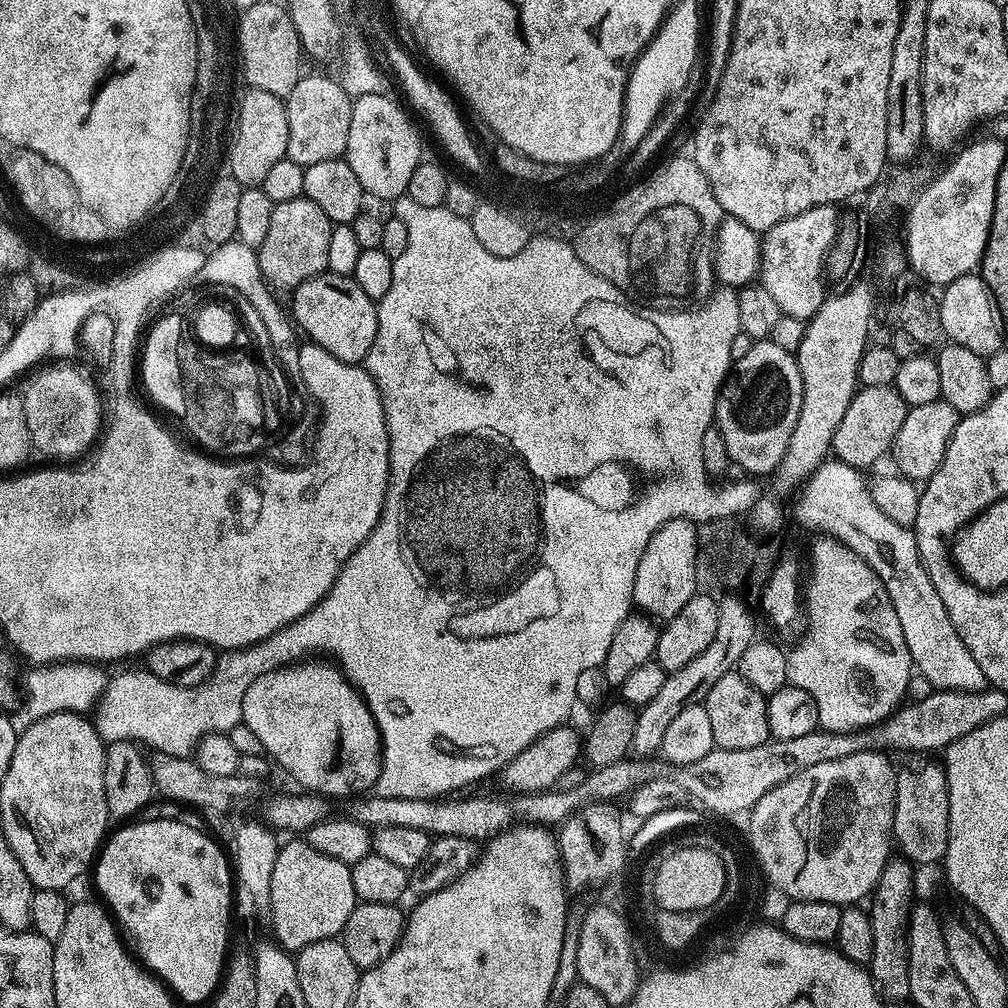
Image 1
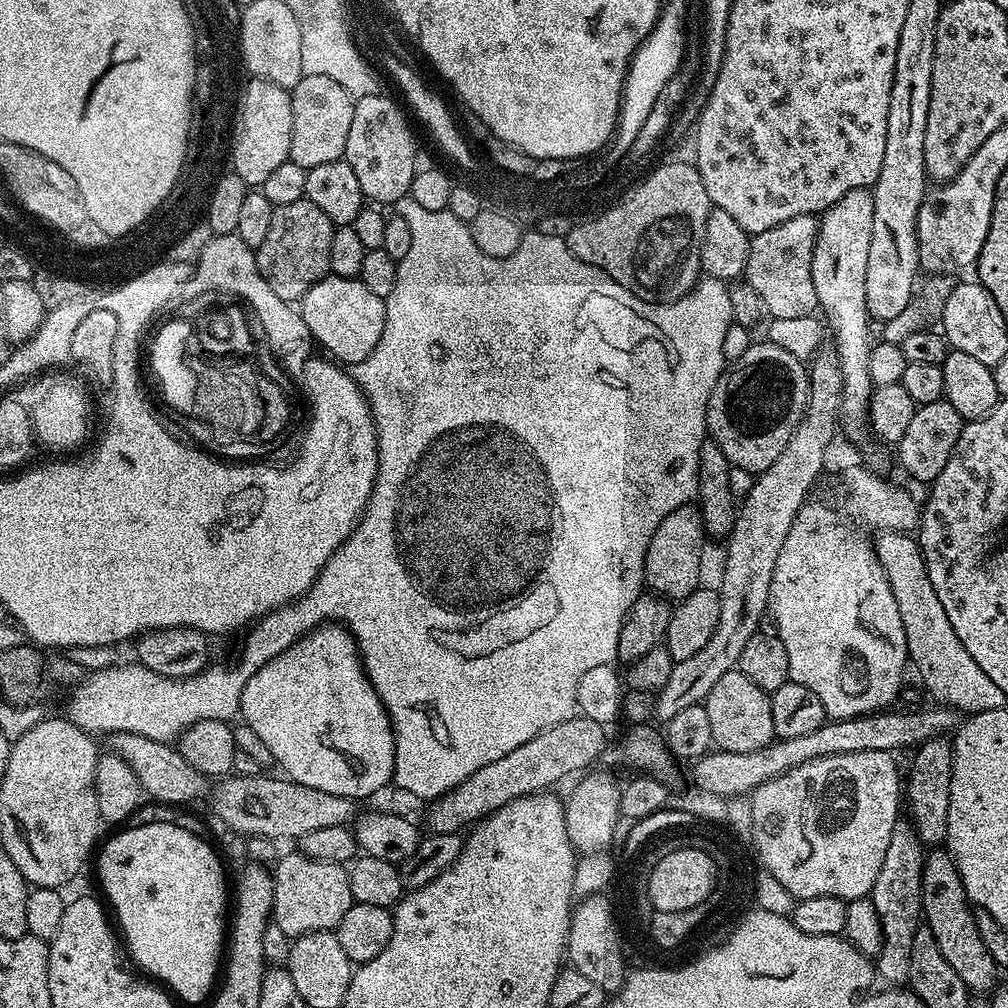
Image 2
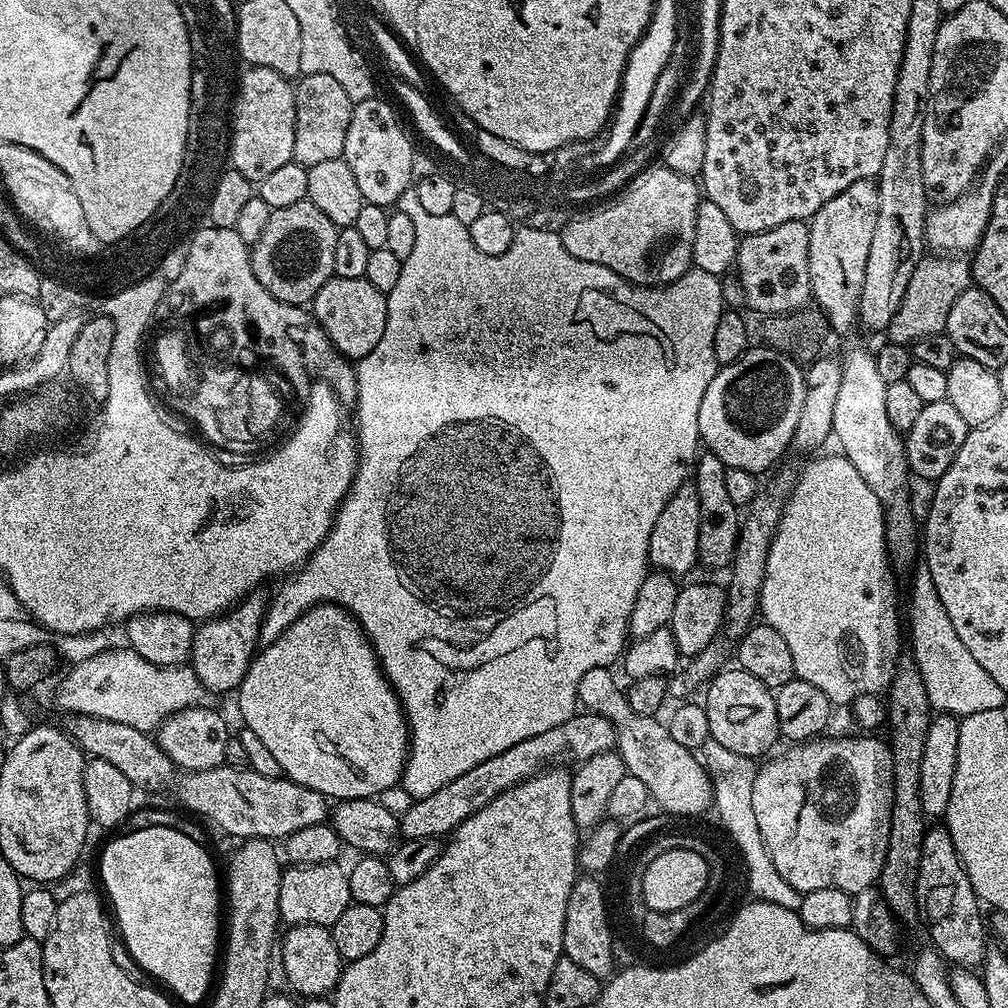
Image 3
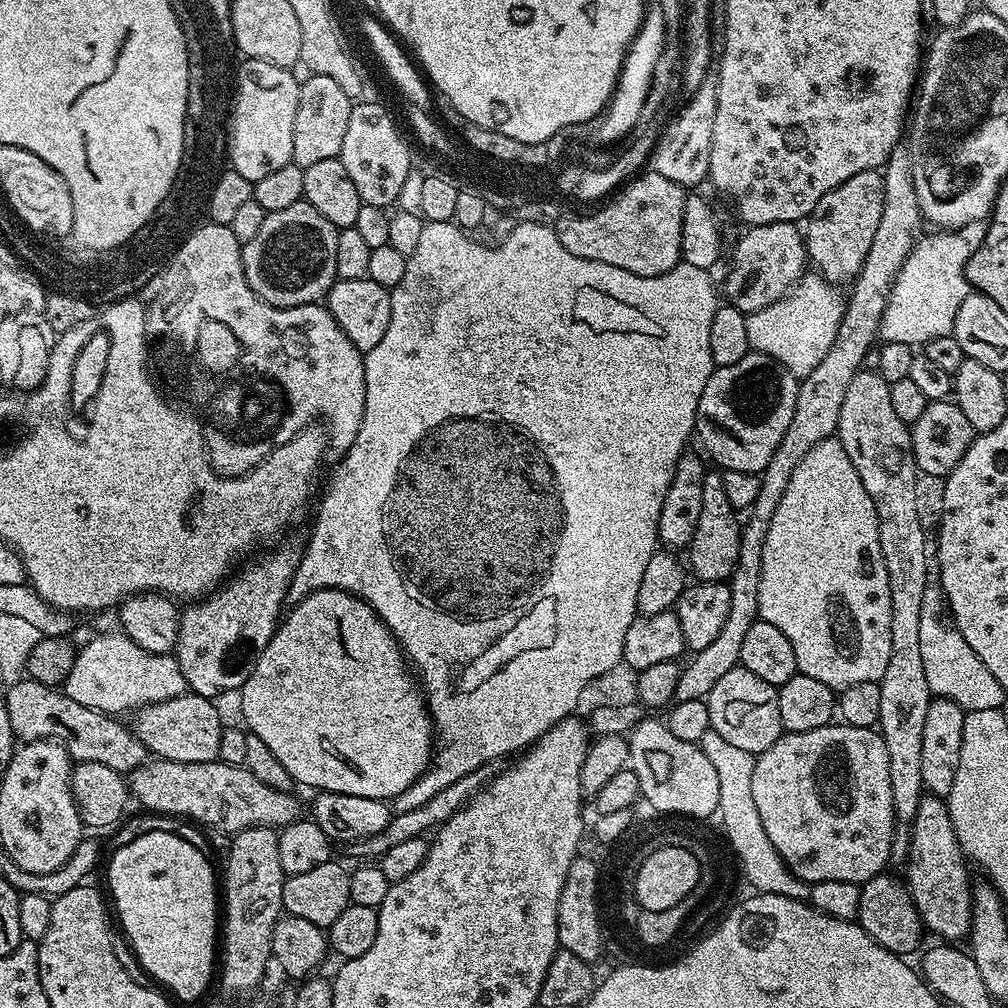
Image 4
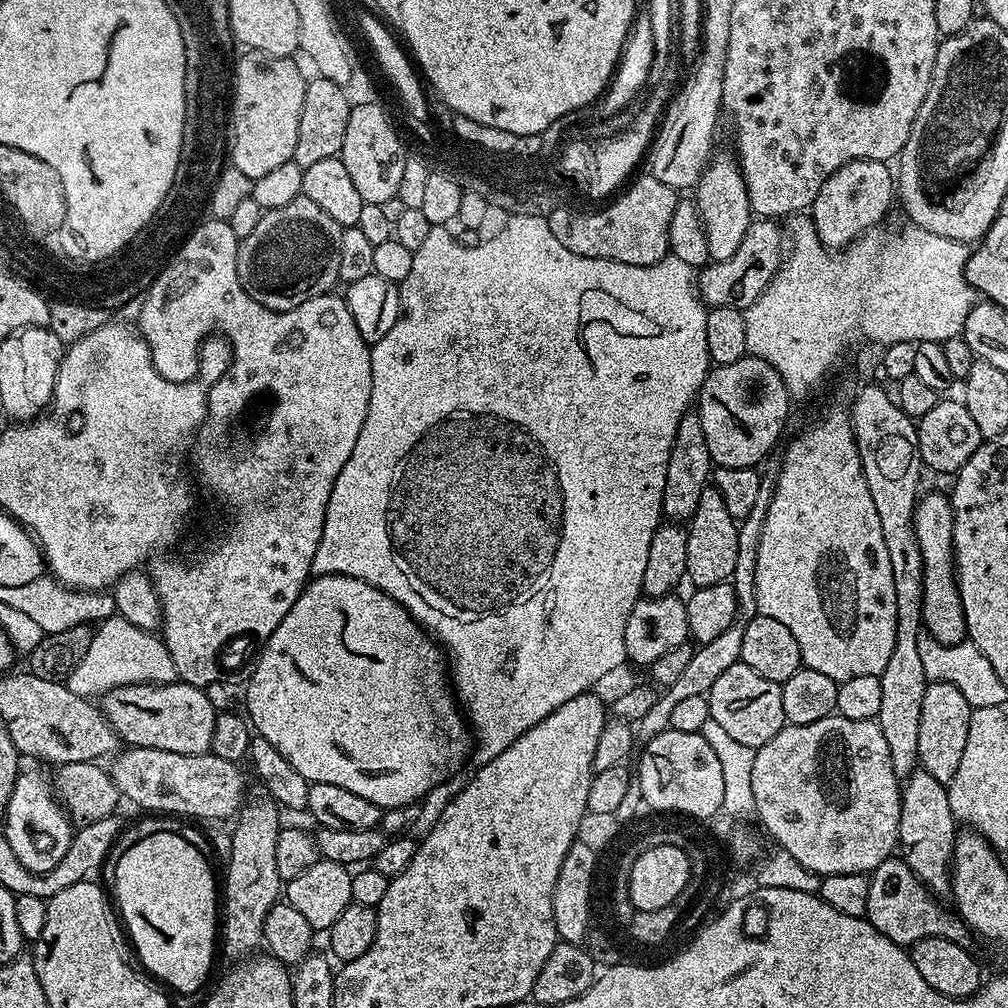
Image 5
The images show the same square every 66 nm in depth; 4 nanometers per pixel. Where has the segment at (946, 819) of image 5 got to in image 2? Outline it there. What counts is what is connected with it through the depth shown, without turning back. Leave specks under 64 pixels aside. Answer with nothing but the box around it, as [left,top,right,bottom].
[922,850,998,993]

